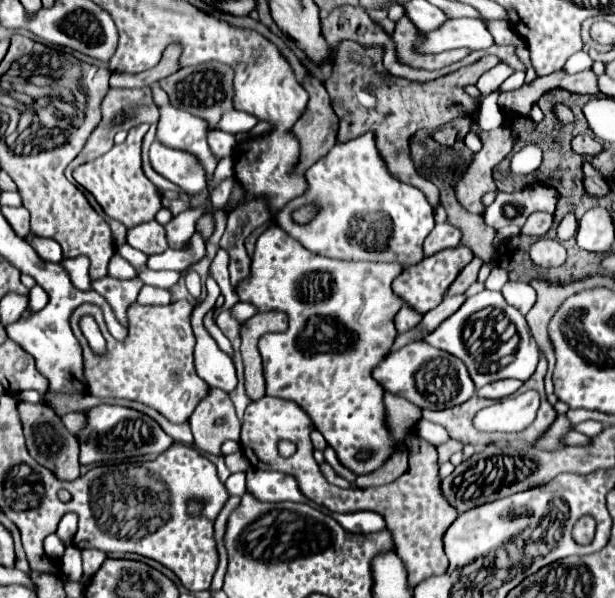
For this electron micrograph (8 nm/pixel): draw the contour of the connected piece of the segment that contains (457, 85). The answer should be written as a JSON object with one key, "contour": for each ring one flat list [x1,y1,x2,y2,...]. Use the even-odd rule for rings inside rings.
{"contour":[[343,40,337,48,333,48,333,54,331,54,331,64,329,64,331,74,325,80,325,88,331,96,333,110,339,116,339,142,349,142,351,138,357,138,365,132,373,132,375,134,375,146,377,146,381,158,385,160,387,170,391,172,391,176,397,178,399,182,405,182,405,184,411,184,411,186,419,188,427,196,427,202,433,208,437,208,435,186,429,180,417,176,417,172,413,168,413,162,409,158,409,138,421,128,435,132,441,131,441,145,452,147,456,141,456,132,453,128,446,129,445,125,451,118,469,116,473,120,471,130,479,132,479,138,483,140,485,132,479,130,477,124,475,124,477,102,463,92,463,86,475,84,477,78,483,72,497,66,501,60,497,56,483,56,479,62,475,62,471,66,465,66,465,68,459,68,459,70,455,70,447,76,437,78,437,80,411,82,407,78,381,74,377,70,365,68,365,64,361,60,363,58,361,52,363,52,363,48,357,42],[363,82,367,82,367,88,363,88],[363,90,371,92,377,98,375,106,365,108,365,106,359,104,357,94,363,92]]}

